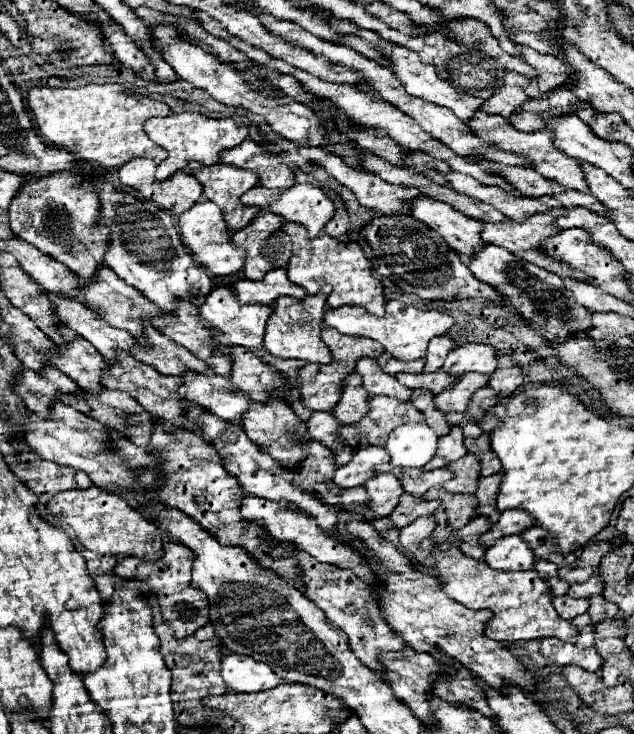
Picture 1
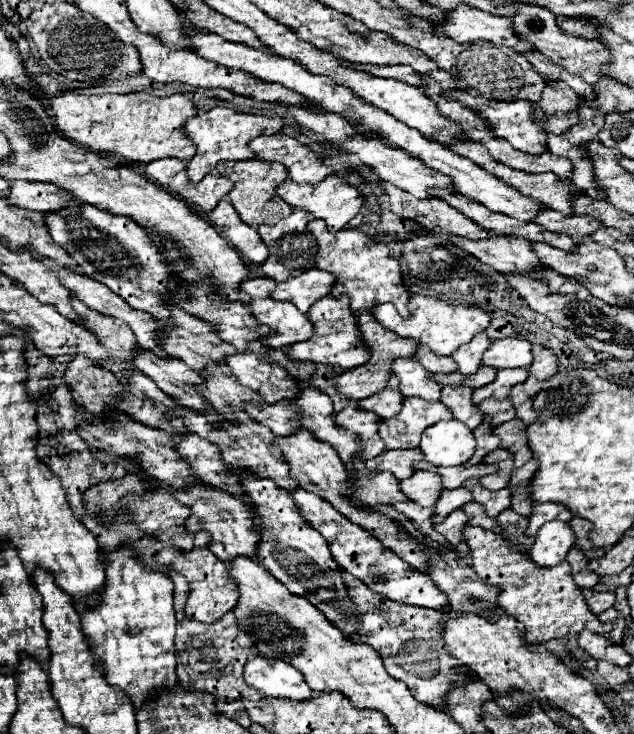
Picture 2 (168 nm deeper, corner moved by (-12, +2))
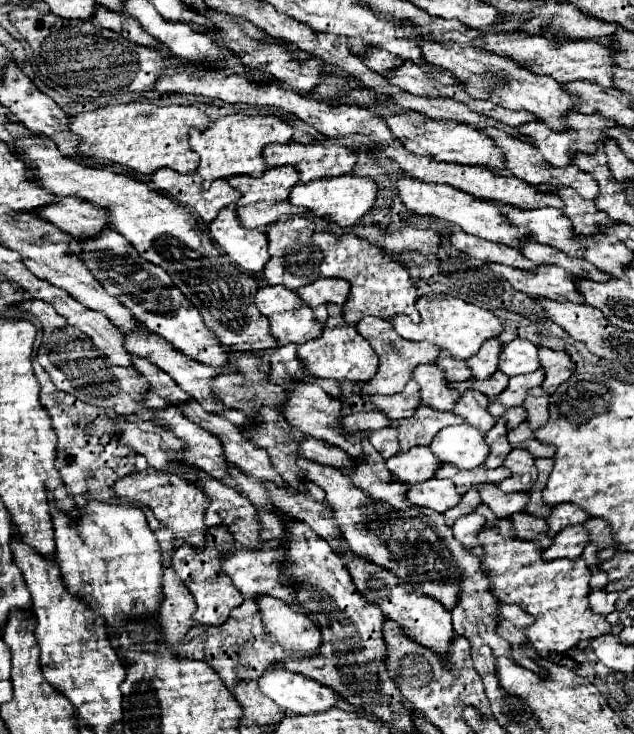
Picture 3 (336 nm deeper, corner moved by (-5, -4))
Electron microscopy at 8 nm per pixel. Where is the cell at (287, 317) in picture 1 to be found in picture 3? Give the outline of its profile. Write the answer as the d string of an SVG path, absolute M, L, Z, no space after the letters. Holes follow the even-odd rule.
M329 304L327 310L329 310L329 318L323 326L323 334L315 340L301 344L297 350L299 362L303 364L305 372L315 378L331 378L331 380L339 380L339 382L343 382L343 380L351 380L351 382L371 380L371 376L375 376L377 366L379 366L375 350L363 336L359 336L355 326L345 324L345 320L341 316L341 306Z

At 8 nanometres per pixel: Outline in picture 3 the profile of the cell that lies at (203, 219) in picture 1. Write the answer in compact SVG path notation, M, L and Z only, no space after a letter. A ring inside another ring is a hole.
M223 208L207 226L211 238L225 250L229 260L243 272L261 272L269 260L267 236L263 230L247 230L237 222L235 208Z

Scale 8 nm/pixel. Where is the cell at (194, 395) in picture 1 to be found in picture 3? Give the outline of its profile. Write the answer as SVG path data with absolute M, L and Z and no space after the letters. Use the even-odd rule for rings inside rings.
M305 438L301 442L301 456L313 462L319 462L319 464L335 466L335 468L353 466L353 460L349 460L349 456L341 448L327 444L325 440L317 440L317 438Z

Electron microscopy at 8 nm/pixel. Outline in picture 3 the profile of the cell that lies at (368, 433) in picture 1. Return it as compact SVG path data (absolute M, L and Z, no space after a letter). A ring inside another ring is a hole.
M419 406L411 418L393 422L393 428L399 432L399 452L407 452L413 446L429 446L433 436L451 424L461 424L461 418L451 412Z

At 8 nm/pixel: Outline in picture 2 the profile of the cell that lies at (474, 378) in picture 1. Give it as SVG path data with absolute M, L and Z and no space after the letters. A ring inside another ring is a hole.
M498 370L498 376L492 384L482 386L478 390L474 390L474 402L482 402L486 398L510 398L510 390L516 384L526 382L528 378L528 370Z

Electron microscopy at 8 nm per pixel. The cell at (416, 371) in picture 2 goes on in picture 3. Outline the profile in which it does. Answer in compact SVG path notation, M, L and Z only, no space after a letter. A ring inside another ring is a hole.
M419 364L413 370L413 380L417 380L417 384L421 386L419 396L421 396L423 406L449 412L453 404L457 402L457 398L461 396L457 390L447 388L445 374L435 364Z

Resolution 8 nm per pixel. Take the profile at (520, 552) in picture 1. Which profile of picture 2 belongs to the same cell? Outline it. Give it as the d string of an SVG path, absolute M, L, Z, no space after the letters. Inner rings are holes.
M548 522L540 528L534 546L530 548L530 558L538 566L556 566L576 544L574 530L568 522Z

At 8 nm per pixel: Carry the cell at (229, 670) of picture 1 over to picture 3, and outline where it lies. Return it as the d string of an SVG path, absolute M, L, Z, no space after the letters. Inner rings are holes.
M269 668L259 676L259 690L289 714L313 714L337 704L337 694L301 674Z

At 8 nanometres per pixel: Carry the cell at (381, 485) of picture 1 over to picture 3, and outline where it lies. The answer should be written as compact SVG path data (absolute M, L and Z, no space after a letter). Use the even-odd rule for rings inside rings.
M429 478L407 490L407 500L411 504L431 508L435 512L445 512L447 508L453 508L459 498L461 494L455 490L455 484L451 480Z

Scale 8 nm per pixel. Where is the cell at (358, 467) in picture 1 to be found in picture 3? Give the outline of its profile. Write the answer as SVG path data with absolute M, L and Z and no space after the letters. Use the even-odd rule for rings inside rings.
M417 446L405 454L399 452L397 456L387 458L385 466L393 474L393 480L411 488L423 480L429 480L441 462L431 454L427 446Z

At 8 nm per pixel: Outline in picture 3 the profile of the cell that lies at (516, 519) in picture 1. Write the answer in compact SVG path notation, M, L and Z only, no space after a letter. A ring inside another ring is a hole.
M557 504L551 508L549 516L547 516L547 534L555 536L559 530L563 530L565 526L571 524L583 524L589 518L589 514L583 514L581 508L575 508L573 504Z

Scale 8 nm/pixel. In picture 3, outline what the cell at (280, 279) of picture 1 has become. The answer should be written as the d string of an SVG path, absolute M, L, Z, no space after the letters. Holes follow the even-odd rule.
M319 278L313 284L301 286L297 296L307 302L311 310L321 310L325 304L343 304L349 296L349 282L341 278Z

